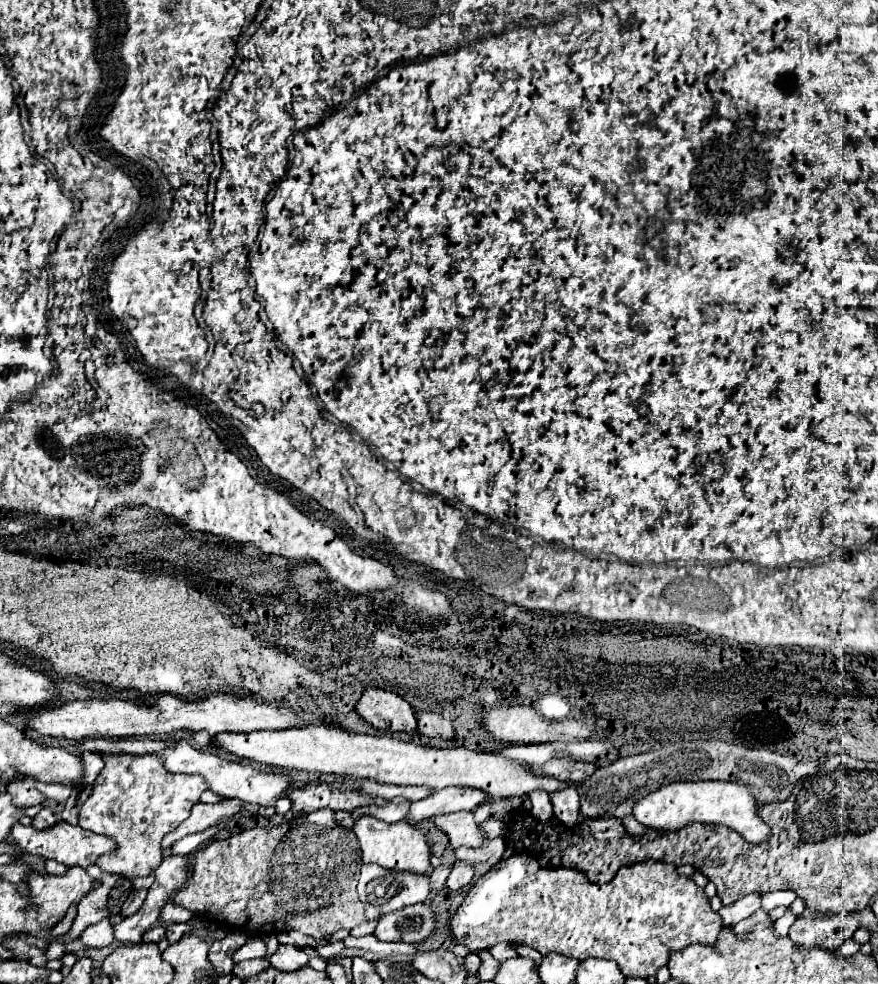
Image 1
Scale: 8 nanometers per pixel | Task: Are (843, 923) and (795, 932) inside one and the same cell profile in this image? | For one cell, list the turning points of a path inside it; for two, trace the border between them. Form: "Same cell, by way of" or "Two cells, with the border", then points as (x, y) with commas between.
Same cell, by way of (809, 935)

